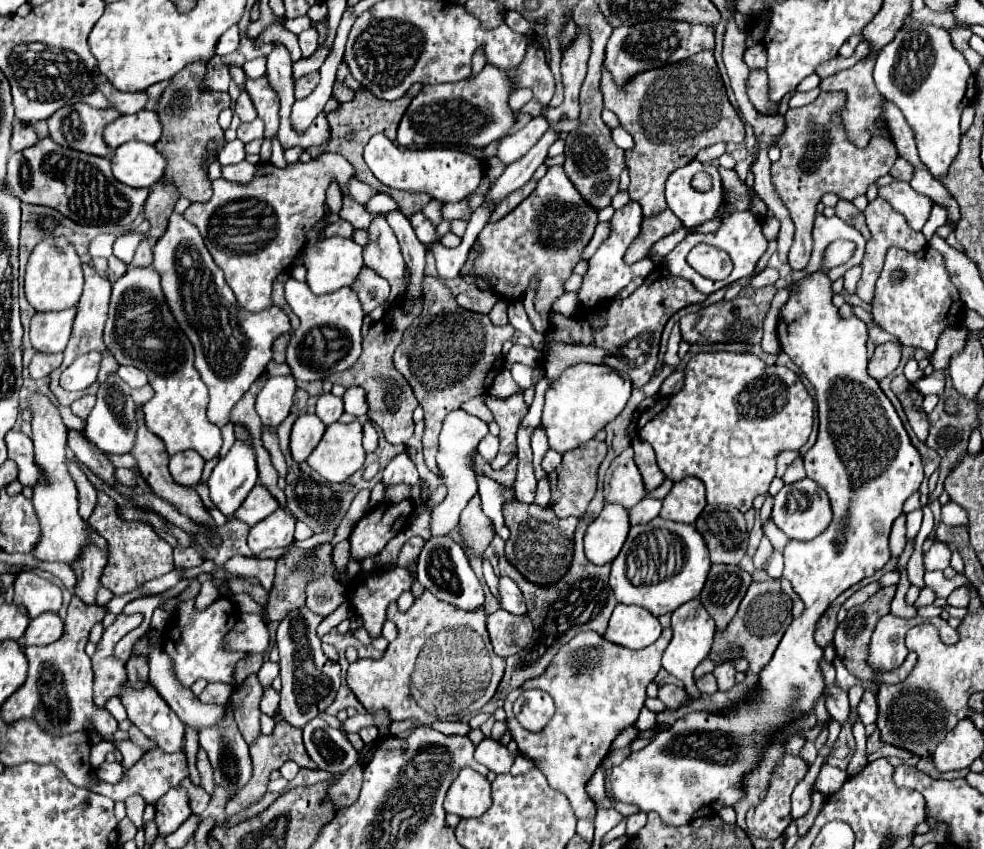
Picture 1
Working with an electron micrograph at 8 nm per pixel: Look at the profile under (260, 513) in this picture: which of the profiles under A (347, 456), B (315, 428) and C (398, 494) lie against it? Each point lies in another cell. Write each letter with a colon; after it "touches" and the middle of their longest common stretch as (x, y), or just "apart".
A: apart
B: apart
C: apart

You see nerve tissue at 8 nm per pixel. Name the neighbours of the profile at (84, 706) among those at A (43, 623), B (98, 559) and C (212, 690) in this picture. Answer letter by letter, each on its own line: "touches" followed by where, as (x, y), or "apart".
A: touches (51, 642)
B: touches (83, 602)
C: apart

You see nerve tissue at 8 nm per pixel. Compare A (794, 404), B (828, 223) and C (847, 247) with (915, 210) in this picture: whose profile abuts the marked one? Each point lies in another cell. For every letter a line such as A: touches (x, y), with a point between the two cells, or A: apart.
A: apart
B: apart
C: apart

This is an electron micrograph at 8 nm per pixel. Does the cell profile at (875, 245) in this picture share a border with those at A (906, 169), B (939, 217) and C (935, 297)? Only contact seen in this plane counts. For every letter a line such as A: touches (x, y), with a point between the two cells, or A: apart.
A: apart
B: touches (924, 237)
C: touches (884, 261)

